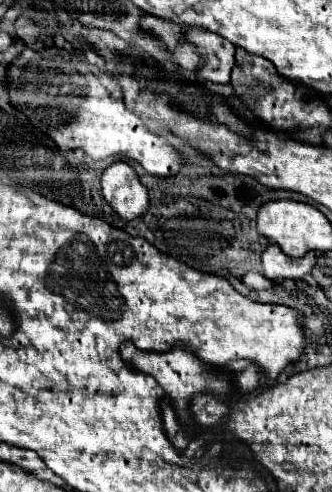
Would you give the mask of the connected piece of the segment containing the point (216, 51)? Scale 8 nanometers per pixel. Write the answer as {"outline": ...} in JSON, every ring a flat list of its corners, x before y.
{"outline":[[190,28,186,38,194,42,200,48,200,54,206,58,206,64,198,72,198,78,212,82,230,82,230,70,234,66,234,44,220,34,204,28]]}

